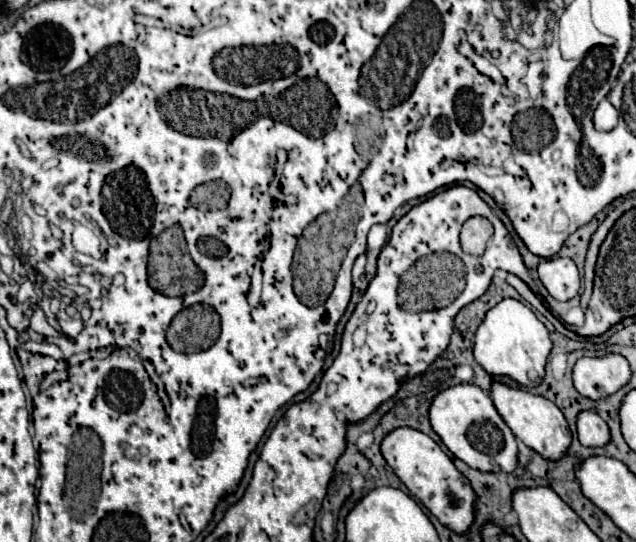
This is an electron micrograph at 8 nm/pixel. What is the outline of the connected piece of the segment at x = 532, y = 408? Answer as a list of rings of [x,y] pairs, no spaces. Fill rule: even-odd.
[[[493,384],[491,386],[491,398],[501,414],[501,418],[507,422],[507,426],[513,430],[513,434],[525,442],[531,450],[541,454],[547,460],[561,460],[561,456],[567,454],[571,446],[571,430],[569,424],[563,416],[563,412],[547,398],[535,396],[531,392],[519,390],[519,388],[509,388],[505,384]]]

